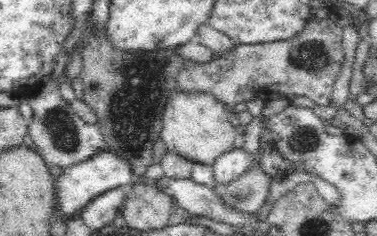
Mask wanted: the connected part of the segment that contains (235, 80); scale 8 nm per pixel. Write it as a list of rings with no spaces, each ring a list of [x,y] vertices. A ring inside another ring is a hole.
[[[329,17],[322,20],[310,18],[306,28],[294,38],[285,41],[262,44],[234,44],[226,54],[212,53],[208,62],[186,61],[182,64],[174,84],[174,90],[196,90],[212,94],[224,105],[236,105],[240,102],[258,100],[265,105],[274,100],[292,101],[294,98],[308,98],[318,106],[330,106],[333,86],[345,62],[345,52],[342,47],[343,27]]]

